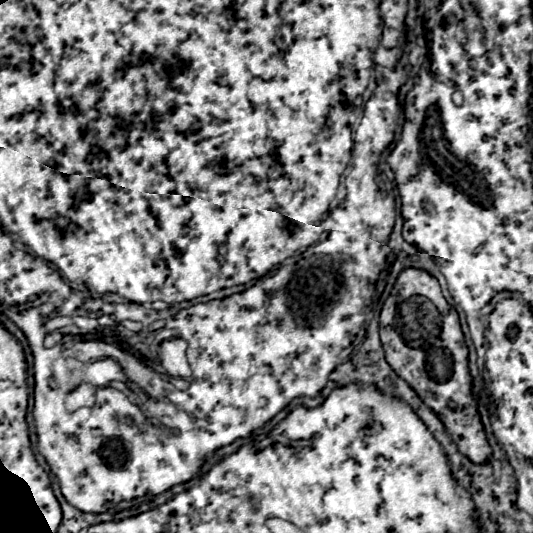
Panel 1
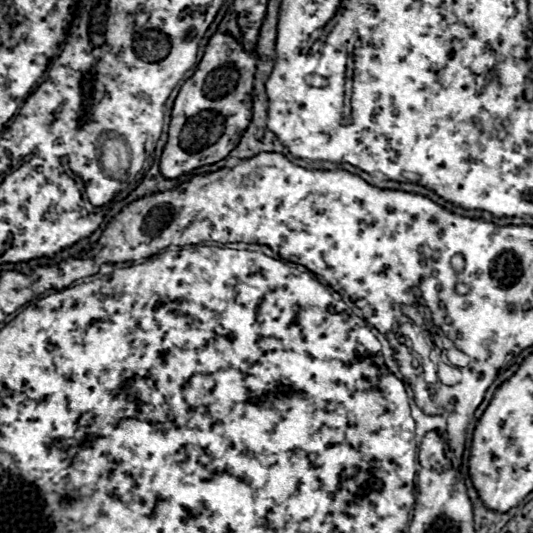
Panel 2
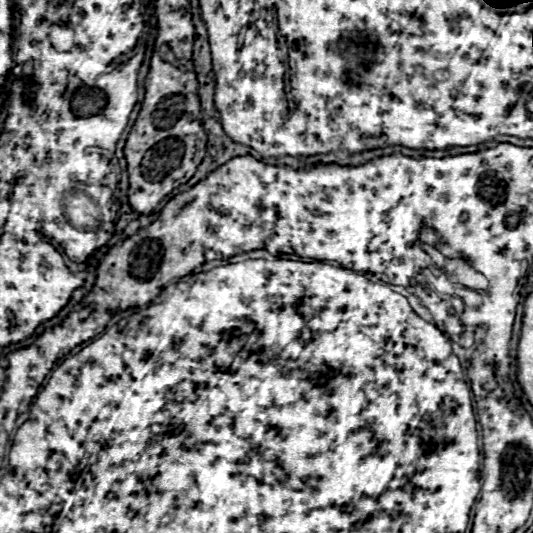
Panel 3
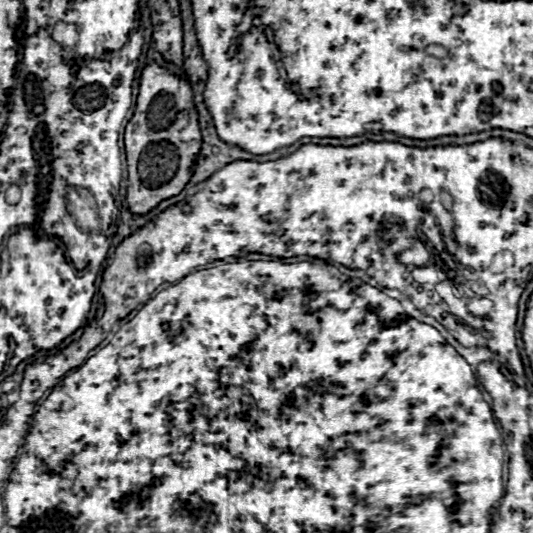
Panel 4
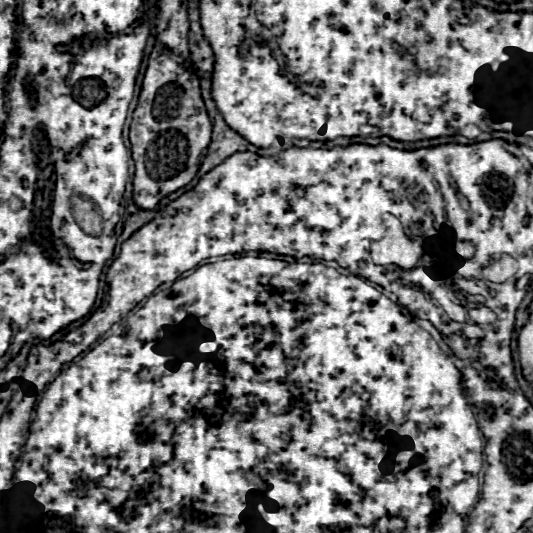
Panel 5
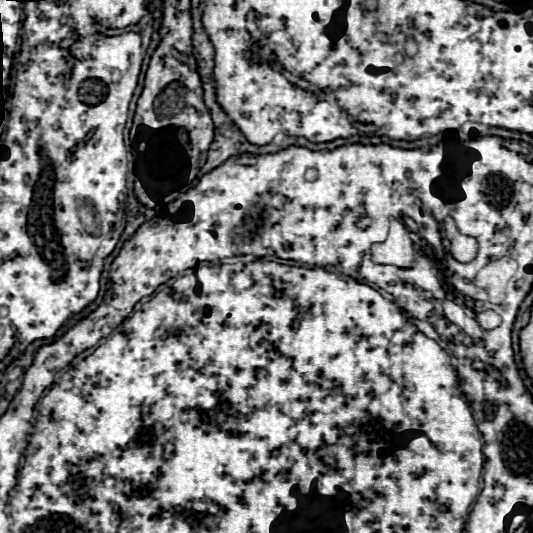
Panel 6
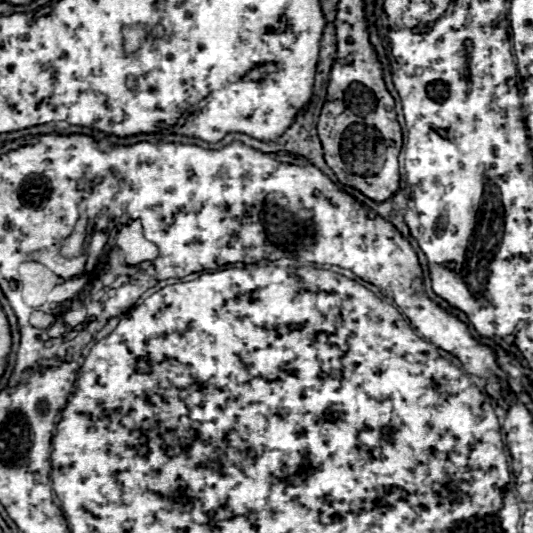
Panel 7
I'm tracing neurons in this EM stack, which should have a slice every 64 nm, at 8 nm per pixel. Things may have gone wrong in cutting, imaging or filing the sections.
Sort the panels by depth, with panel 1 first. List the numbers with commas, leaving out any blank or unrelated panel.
1, 7, 6, 5, 4, 2, 3

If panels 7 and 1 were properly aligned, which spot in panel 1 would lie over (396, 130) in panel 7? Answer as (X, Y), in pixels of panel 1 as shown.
(456, 318)

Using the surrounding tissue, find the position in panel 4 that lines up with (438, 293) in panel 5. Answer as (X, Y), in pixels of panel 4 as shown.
(440, 289)

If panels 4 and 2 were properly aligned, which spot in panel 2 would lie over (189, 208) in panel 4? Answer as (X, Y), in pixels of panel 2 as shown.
(222, 180)

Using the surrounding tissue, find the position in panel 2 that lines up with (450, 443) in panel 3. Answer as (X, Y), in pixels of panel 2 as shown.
(383, 499)

